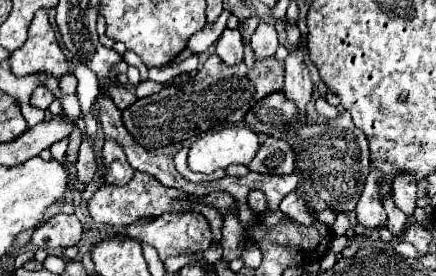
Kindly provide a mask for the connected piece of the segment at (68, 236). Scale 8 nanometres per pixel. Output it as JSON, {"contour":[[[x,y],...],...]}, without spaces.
{"contour":[[[58,214],[54,218],[48,220],[48,224],[40,226],[34,236],[32,236],[32,244],[44,250],[54,250],[54,248],[64,248],[64,246],[76,246],[82,238],[82,224],[80,220],[70,214]]]}

